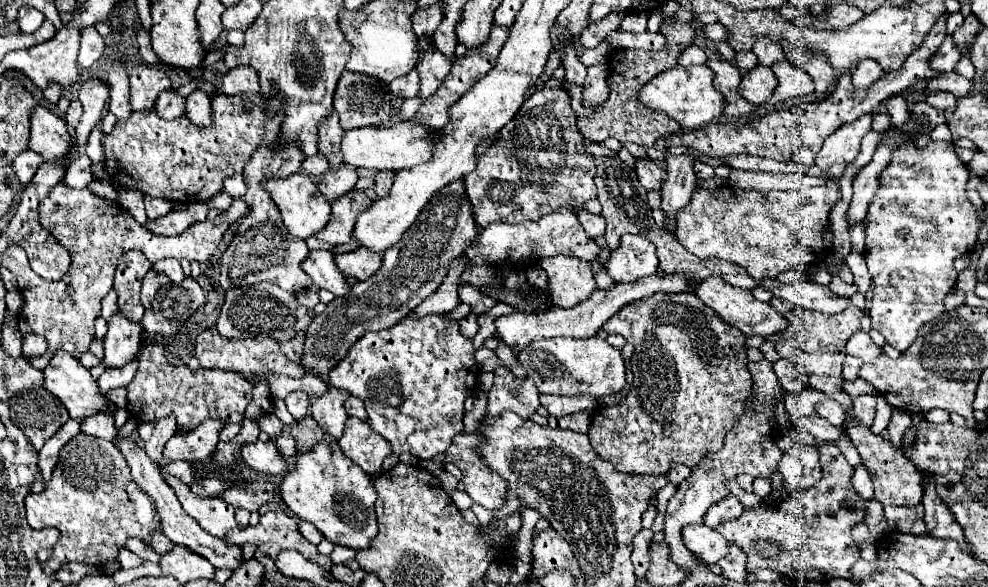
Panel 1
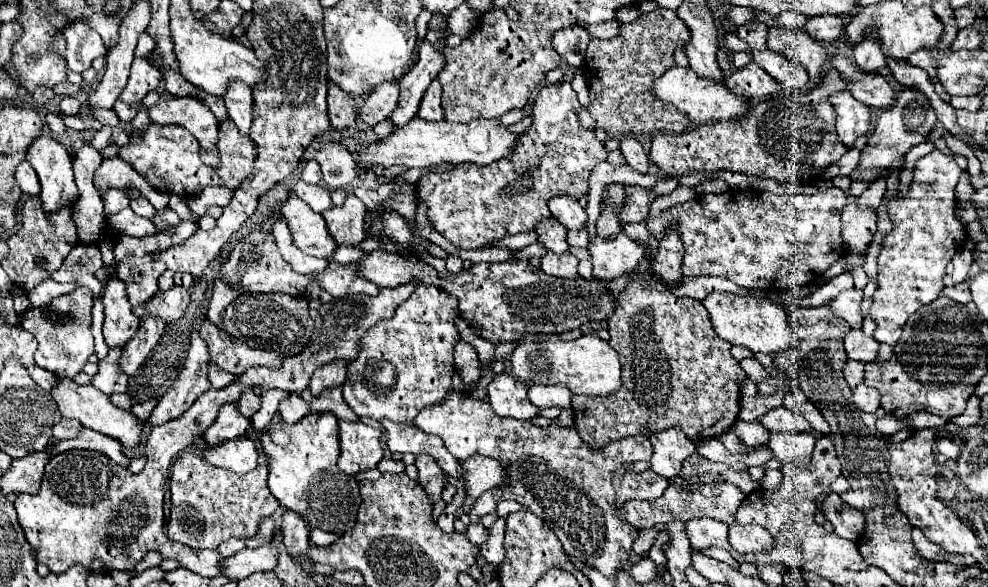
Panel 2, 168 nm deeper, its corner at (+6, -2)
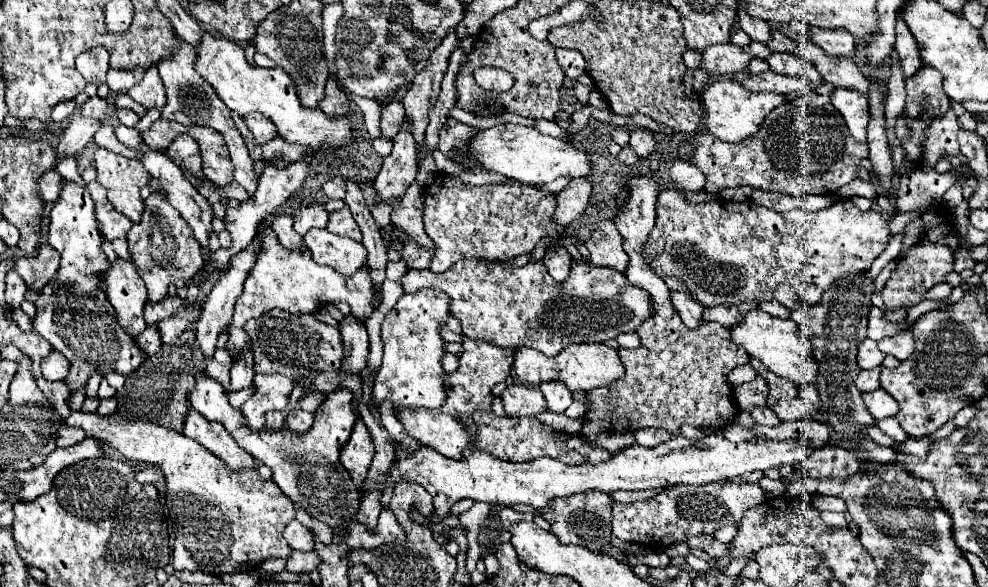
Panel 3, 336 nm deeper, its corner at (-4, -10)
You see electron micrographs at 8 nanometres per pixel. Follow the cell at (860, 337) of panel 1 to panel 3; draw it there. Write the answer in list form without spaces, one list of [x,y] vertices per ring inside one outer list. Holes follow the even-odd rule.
[[[866,338],[866,340],[860,344],[860,348],[858,348],[856,360],[858,360],[858,366],[860,366],[862,370],[872,370],[872,368],[876,368],[876,366],[882,364],[884,354],[880,354],[880,350],[878,350],[878,346],[876,346],[874,340]]]

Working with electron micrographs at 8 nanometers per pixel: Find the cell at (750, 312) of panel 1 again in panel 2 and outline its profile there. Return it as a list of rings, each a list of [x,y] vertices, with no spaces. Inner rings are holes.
[[[714,292],[708,294],[706,300],[702,300],[704,308],[710,314],[712,326],[720,338],[724,338],[730,344],[740,344],[750,348],[752,352],[780,352],[790,350],[796,336],[788,326],[786,312],[780,304],[770,302],[768,298],[752,298],[752,296],[736,296],[730,292]]]

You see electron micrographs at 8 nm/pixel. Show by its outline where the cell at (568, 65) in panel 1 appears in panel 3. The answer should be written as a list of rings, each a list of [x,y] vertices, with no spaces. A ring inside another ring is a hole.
[[[438,176],[424,188],[424,228],[436,244],[430,268],[448,270],[462,258],[484,258],[490,262],[508,262],[520,254],[532,252],[542,236],[556,236],[562,228],[550,222],[556,208],[554,194],[524,184],[468,186],[454,176]]]

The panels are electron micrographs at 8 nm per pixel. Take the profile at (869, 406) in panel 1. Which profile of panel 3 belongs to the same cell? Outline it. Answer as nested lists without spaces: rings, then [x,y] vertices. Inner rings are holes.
[[[878,388],[874,392],[866,392],[866,394],[862,394],[862,398],[864,398],[864,404],[866,404],[868,412],[876,420],[882,420],[882,418],[898,414],[898,402],[882,388]]]

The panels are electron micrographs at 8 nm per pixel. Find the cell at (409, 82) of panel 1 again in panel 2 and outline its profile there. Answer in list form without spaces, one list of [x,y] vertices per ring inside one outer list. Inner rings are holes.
[[[384,82],[380,84],[362,104],[360,118],[366,124],[378,124],[380,120],[388,118],[398,108],[400,86],[398,82]]]

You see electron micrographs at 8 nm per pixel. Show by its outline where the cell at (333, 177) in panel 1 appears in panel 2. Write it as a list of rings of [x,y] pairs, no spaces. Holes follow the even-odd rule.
[[[298,180],[292,192],[296,192],[296,196],[302,198],[314,212],[324,212],[334,206],[330,198],[330,190],[320,184],[306,184],[304,180]]]

